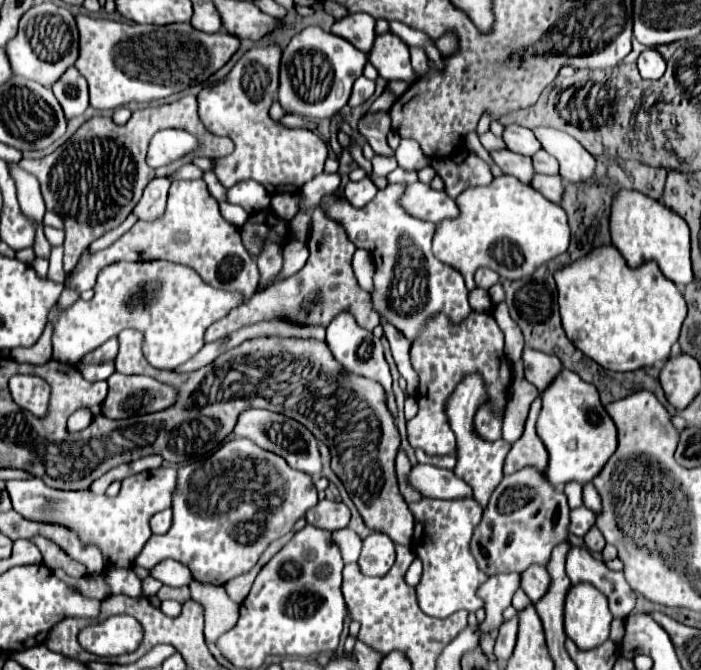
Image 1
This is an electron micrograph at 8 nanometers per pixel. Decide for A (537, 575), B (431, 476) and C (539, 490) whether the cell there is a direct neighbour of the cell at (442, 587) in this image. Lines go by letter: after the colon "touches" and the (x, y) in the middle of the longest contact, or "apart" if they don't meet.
A: apart
B: touches (447, 499)
C: touches (470, 547)

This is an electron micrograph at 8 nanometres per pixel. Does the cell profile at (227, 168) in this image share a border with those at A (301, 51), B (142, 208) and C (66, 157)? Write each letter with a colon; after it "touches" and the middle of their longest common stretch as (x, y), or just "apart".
A: touches (278, 75)
B: apart
C: touches (214, 133)

